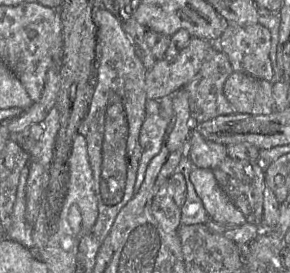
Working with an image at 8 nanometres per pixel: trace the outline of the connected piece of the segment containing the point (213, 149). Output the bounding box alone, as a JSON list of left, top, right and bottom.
[189,124,227,169]

